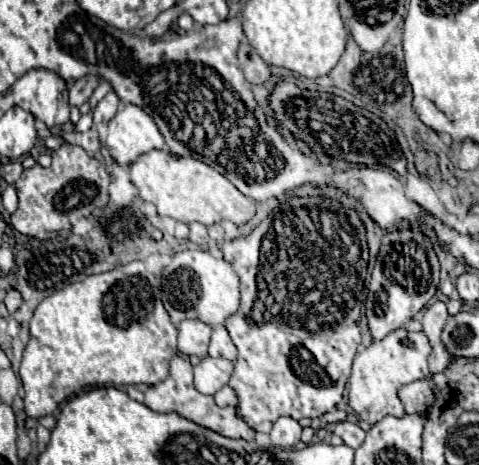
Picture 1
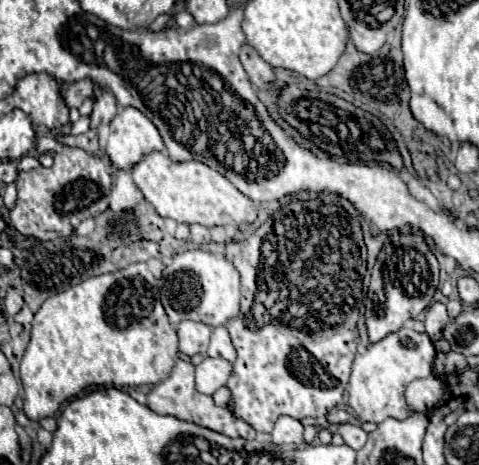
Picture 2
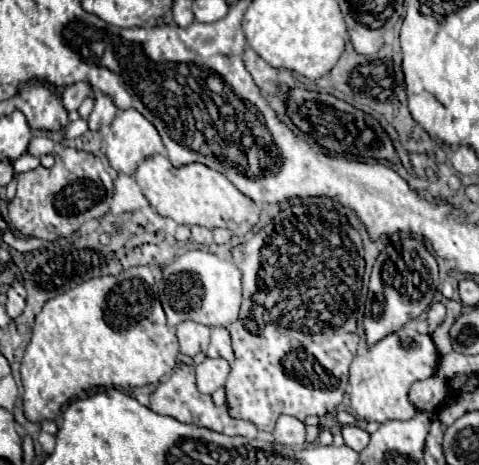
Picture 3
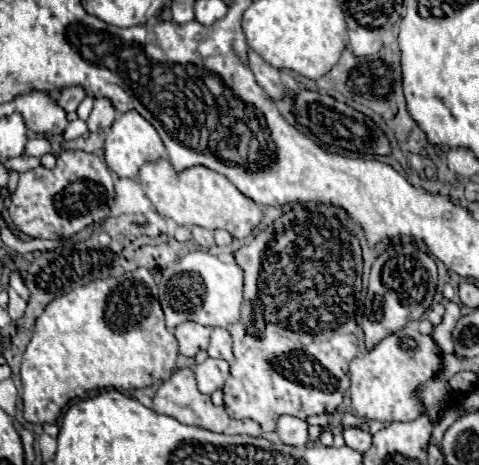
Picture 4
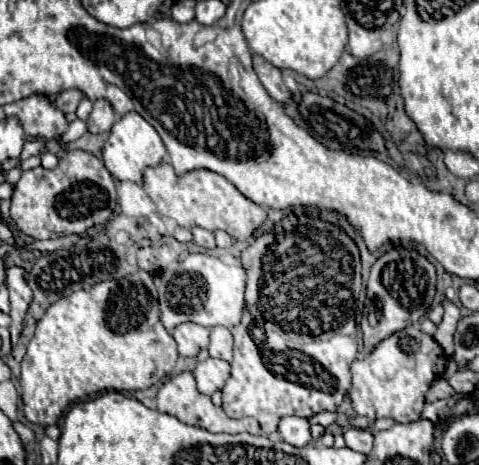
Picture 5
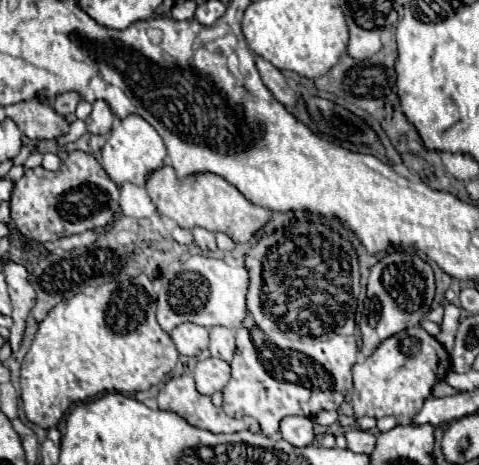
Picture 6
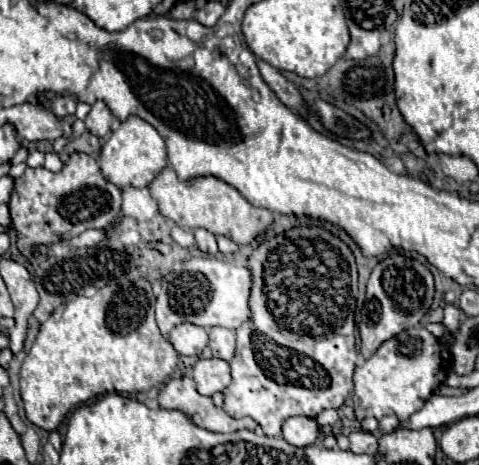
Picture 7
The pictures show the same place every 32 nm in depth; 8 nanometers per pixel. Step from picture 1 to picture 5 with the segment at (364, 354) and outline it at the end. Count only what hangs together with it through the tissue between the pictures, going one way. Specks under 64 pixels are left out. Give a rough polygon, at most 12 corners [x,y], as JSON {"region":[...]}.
{"region":[[408,326],[350,366],[352,408],[414,422],[448,356]]}

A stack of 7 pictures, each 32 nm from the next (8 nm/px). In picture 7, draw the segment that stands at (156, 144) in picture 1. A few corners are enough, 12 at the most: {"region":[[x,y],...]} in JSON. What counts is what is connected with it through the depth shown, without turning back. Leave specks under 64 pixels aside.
{"region":[[138,116],[100,154],[104,178],[146,188],[166,168],[166,144]]}

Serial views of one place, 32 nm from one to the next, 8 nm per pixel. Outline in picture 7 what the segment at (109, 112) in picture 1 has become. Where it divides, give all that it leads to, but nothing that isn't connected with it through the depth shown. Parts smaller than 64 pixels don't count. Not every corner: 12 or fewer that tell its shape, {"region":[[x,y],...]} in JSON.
{"region":[[98,100],[84,124],[90,134],[104,138],[110,132],[112,112]]}

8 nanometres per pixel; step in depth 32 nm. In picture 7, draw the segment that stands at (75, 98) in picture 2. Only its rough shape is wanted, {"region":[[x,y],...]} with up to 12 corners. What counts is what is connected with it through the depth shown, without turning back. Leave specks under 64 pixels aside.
{"region":[[68,96],[56,98],[50,112],[64,118],[74,114],[76,100]]}

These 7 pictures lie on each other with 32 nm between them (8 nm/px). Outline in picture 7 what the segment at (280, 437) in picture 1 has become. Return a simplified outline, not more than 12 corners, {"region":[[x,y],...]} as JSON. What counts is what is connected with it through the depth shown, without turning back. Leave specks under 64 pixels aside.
{"region":[[308,416],[288,418],[282,436],[292,446],[312,446],[318,422]]}

